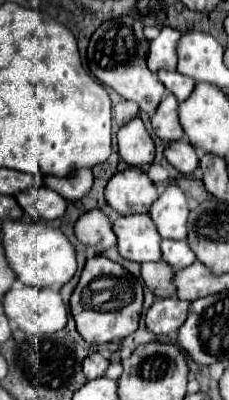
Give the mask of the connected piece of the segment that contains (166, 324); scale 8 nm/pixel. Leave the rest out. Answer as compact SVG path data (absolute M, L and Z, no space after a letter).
M178 297L156 299L146 313L146 329L154 335L168 335L178 331L186 321L188 307L190 301L182 301Z

